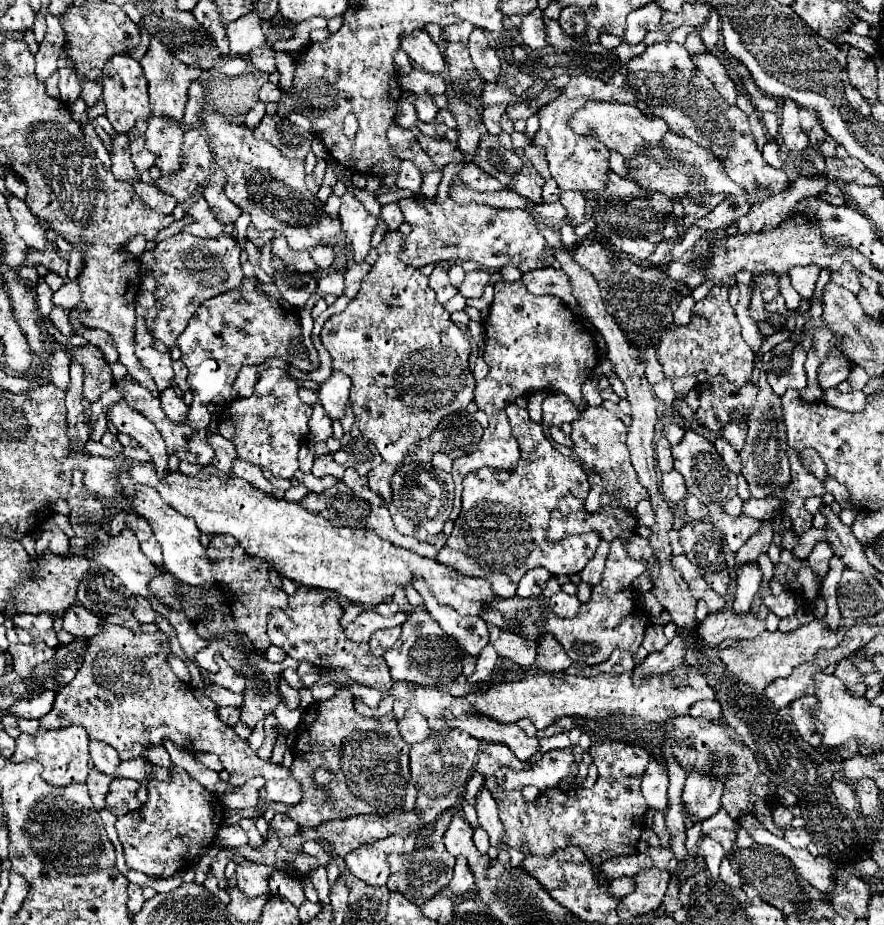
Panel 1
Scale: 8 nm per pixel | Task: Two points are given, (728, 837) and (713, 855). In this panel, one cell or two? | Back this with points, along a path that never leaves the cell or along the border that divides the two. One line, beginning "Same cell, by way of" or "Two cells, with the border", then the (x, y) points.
Two cells, with the border (708, 834), (709, 837), (712, 837), (713, 839), (715, 839), (715, 841), (718, 841), (723, 846), (723, 849), (725, 850), (725, 853), (728, 857)

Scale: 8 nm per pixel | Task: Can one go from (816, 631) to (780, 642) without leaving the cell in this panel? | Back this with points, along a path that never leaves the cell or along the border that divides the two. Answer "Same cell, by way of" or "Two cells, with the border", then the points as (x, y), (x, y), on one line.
Same cell, by way of (798, 639)

